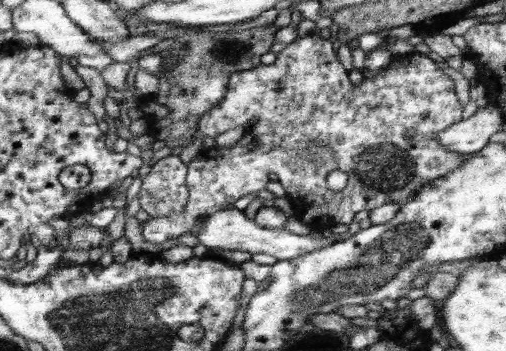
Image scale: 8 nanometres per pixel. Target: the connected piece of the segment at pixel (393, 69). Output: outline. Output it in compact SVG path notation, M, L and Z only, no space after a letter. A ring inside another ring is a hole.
M319 35L303 36L277 53L272 64L254 66L251 70L234 73L230 77L229 88L222 102L203 116L198 130L203 136L217 137L238 126L252 124L251 129L235 146L214 145L210 150L202 150L200 156L187 165L187 204L181 212L169 216L150 216L140 226L147 243L163 244L171 238L177 238L189 232L202 217L231 208L239 198L268 188L272 183L269 174L275 174L275 183L285 190L294 206L296 218L312 229L321 229L336 224L349 225L362 210L372 211L385 204L401 207L422 186L453 173L464 164L465 154L448 149L439 140L439 133L461 120L463 104L455 96L453 80L445 76L431 58L417 52L394 54L383 72L364 78L362 83L355 86L349 80L348 71L339 62L332 43ZM314 140L326 144L334 154L327 164L323 163L323 176L315 176L317 168L308 165L304 157L304 150ZM332 170L342 170L348 174L347 185L338 192L330 190L325 183L327 174Z

